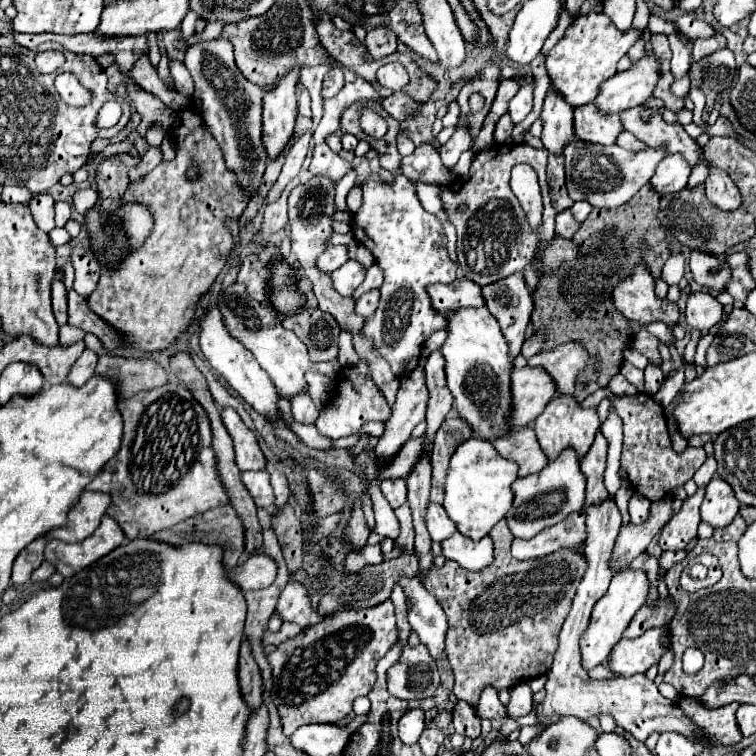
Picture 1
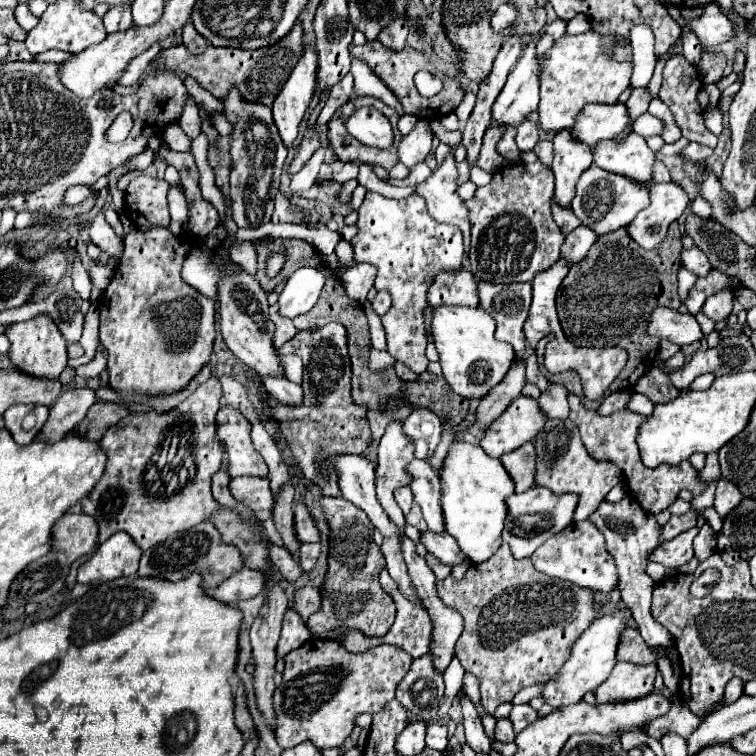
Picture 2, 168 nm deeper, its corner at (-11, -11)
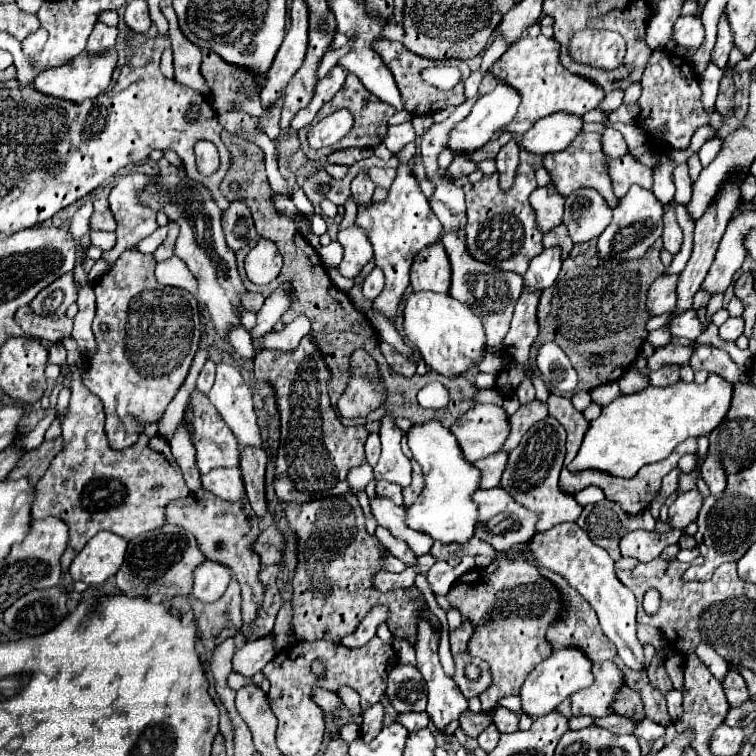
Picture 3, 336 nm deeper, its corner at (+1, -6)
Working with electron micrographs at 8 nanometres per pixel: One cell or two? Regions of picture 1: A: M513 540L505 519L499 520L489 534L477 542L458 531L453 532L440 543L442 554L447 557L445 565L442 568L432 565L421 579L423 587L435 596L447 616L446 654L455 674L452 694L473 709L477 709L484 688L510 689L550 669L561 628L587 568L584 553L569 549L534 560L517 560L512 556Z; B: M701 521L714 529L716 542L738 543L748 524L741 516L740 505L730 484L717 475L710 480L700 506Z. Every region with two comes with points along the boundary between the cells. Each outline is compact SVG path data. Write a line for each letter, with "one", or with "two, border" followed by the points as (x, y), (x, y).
A: two, border (488, 534), (492, 541), (493, 558), (487, 567), (469, 570), (456, 561), (447, 559)
B: two, border (739, 513), (728, 524), (713, 528)

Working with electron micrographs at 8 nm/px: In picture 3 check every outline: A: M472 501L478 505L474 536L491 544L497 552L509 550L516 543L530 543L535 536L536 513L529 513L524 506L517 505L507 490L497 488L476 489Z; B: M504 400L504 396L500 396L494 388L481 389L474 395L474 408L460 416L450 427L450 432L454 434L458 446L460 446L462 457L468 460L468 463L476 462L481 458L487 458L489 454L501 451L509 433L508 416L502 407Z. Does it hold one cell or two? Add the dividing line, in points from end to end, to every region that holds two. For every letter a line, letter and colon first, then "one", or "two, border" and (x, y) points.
A: one
B: two, border (475, 404), (478, 402), (490, 402), (501, 406)

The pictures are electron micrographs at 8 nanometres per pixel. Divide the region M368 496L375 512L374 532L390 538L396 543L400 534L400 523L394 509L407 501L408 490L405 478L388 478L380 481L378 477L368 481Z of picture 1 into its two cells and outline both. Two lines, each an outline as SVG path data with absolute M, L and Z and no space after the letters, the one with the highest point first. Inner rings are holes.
M378 477L368 481L369 487L368 496L371 498L373 504L373 511L375 512L375 526L374 532L379 536L390 538L396 543L400 534L400 523L397 515L388 500L382 494L380 488L380 479Z
M388 478L380 481L382 494L393 509L400 508L407 501L408 490L405 478Z

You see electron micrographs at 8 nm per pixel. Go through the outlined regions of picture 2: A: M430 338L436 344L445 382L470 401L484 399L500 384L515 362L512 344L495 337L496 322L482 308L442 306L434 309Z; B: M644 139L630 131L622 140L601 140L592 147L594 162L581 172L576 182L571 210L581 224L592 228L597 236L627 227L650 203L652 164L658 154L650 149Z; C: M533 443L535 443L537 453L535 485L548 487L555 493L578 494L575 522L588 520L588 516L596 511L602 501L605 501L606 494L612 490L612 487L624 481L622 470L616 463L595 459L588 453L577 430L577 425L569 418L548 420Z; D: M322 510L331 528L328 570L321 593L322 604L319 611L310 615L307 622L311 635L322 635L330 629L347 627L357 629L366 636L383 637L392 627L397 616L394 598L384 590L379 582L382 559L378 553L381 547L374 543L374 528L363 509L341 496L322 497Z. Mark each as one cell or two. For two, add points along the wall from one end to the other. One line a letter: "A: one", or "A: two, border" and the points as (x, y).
A: one
B: two, border (593, 164), (595, 163), (612, 172), (630, 176), (648, 186)
C: one
D: one

